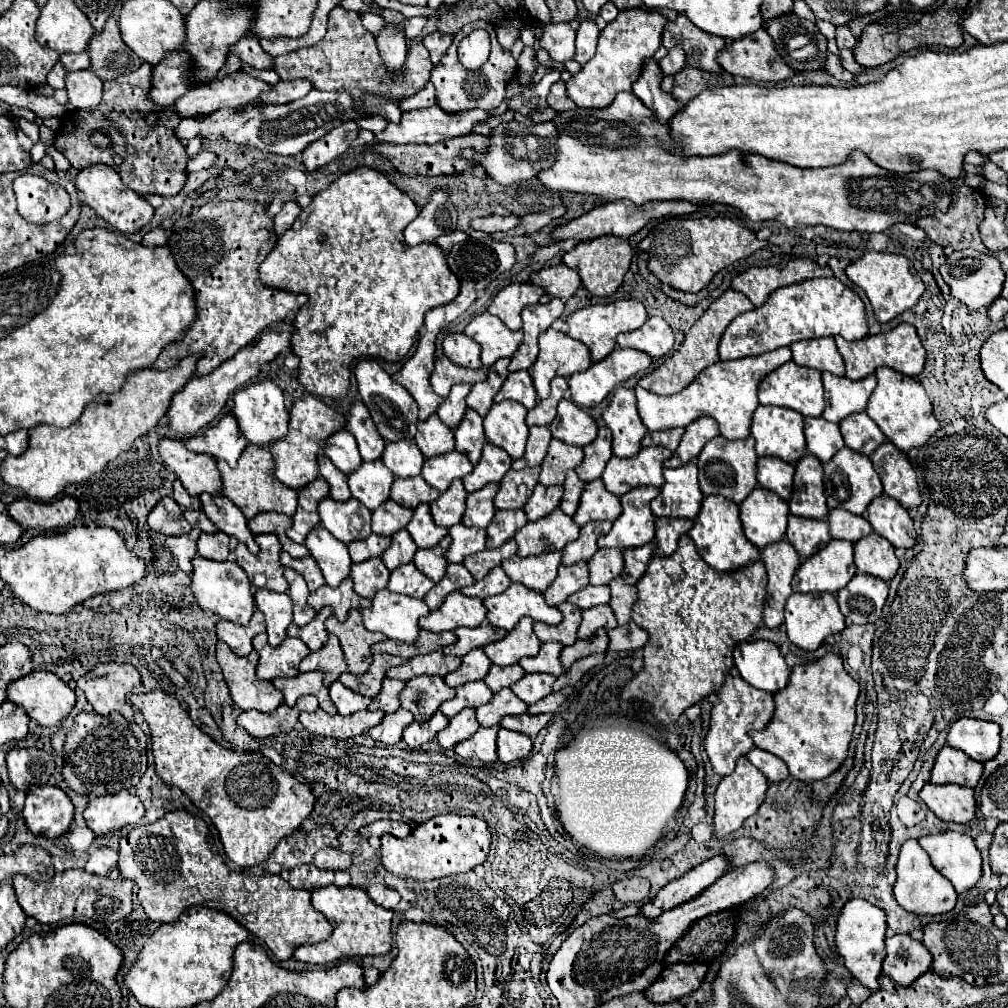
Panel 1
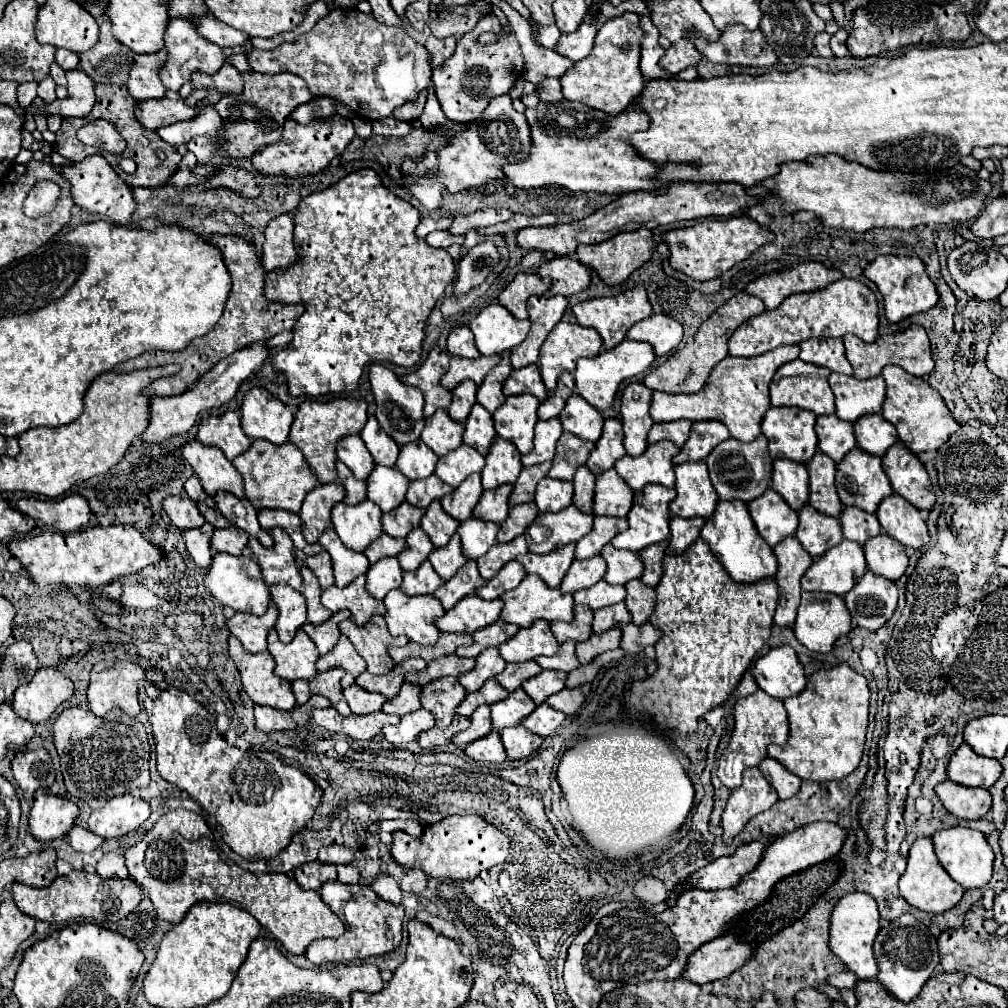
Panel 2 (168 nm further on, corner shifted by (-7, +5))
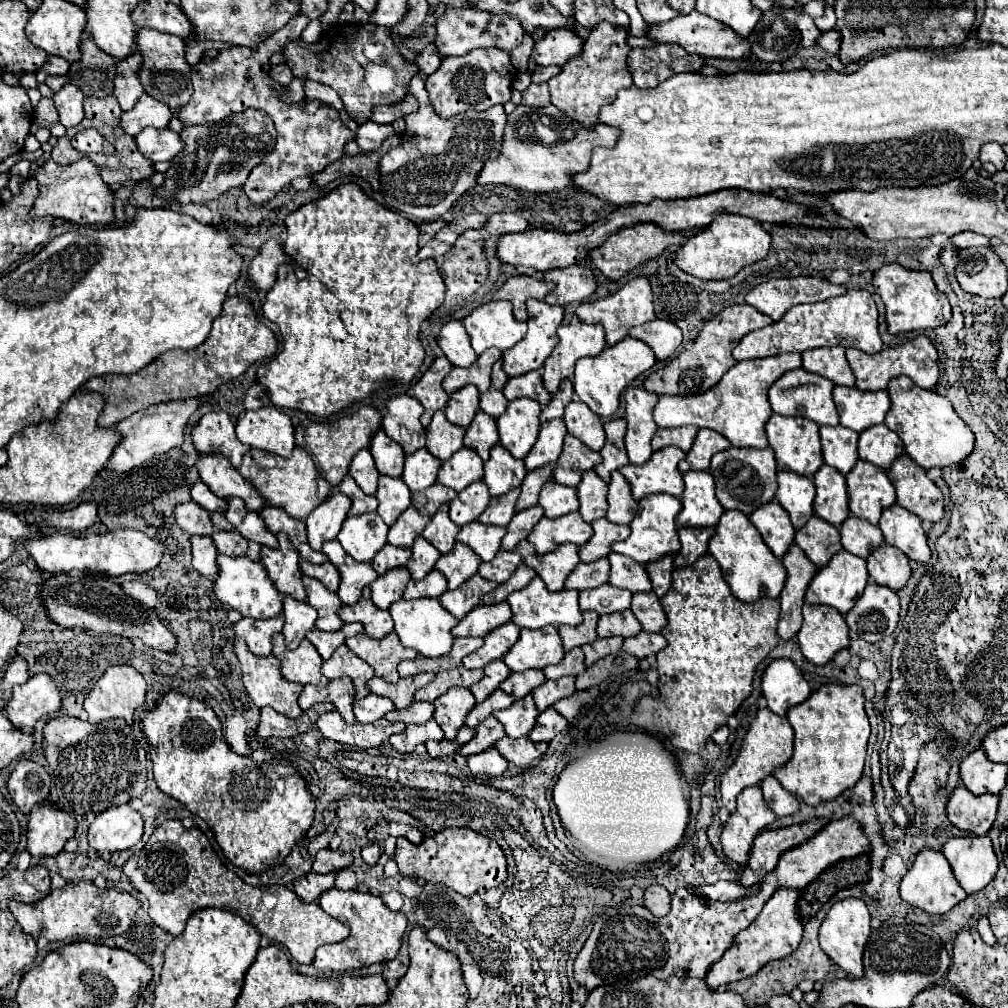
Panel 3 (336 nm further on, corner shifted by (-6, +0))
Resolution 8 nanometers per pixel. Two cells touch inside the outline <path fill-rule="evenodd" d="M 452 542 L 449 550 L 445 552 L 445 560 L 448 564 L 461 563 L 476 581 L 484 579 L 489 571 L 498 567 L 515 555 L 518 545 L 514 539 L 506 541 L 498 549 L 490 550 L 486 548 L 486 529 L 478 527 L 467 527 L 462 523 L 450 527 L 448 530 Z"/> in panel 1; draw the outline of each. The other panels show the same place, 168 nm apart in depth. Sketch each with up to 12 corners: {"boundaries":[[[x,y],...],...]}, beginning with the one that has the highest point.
{"boundaries":[[[462,523],[448,530],[448,564],[486,549],[486,529]],[[510,539],[498,549],[466,557],[462,565],[476,581],[515,555],[517,543]]]}

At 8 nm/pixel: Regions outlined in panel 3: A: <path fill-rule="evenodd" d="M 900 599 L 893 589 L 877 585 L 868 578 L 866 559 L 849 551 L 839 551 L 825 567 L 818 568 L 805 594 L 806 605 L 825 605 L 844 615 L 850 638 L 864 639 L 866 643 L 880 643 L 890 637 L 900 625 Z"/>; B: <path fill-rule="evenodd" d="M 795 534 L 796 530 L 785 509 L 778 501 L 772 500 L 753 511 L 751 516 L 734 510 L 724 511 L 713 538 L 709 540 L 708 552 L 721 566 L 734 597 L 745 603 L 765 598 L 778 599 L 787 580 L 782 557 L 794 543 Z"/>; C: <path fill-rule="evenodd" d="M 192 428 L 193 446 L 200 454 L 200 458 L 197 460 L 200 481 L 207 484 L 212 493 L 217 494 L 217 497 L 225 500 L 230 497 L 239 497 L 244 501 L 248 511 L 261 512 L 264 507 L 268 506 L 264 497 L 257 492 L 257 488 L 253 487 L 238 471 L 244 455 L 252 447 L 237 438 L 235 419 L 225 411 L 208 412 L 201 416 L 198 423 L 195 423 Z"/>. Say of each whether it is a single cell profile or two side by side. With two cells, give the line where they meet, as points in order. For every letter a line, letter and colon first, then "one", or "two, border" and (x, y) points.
A: two, border (869, 579), (852, 608), (844, 616)
B: two, border (749, 516), (750, 522), (764, 543), (781, 558)
C: two, border (200, 455), (213, 453), (224, 456), (237, 468)

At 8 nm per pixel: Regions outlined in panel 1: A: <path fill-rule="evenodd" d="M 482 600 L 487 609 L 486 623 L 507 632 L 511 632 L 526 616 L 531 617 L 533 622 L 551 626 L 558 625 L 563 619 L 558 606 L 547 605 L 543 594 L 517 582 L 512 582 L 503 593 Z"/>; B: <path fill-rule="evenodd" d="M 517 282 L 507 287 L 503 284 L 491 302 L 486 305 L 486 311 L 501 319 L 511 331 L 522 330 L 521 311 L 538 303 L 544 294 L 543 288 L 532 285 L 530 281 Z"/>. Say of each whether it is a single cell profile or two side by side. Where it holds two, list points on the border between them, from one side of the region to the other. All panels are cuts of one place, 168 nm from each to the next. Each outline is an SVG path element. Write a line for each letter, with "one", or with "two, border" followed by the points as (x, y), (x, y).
A: one
B: one

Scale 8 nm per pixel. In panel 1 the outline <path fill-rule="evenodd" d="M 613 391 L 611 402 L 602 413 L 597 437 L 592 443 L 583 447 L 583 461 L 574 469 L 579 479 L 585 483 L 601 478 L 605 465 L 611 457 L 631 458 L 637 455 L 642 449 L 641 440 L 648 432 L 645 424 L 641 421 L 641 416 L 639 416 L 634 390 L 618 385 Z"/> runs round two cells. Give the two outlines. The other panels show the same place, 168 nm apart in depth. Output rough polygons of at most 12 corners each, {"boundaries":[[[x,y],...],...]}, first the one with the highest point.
{"boundaries":[[[618,385],[602,413],[613,454],[639,453],[648,432],[634,390]],[[599,423],[574,469],[585,483],[601,478],[614,456],[611,429]]]}

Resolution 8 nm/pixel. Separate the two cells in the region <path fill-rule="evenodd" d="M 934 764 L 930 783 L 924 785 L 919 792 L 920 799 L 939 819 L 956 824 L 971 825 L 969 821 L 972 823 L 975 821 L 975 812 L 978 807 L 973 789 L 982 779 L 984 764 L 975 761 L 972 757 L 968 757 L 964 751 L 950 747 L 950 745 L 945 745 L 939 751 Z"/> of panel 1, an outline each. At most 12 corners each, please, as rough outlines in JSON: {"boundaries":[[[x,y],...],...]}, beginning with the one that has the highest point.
{"boundaries":[[[945,745],[930,783],[975,788],[984,764]],[[924,785],[919,797],[939,819],[971,825],[974,788]]]}

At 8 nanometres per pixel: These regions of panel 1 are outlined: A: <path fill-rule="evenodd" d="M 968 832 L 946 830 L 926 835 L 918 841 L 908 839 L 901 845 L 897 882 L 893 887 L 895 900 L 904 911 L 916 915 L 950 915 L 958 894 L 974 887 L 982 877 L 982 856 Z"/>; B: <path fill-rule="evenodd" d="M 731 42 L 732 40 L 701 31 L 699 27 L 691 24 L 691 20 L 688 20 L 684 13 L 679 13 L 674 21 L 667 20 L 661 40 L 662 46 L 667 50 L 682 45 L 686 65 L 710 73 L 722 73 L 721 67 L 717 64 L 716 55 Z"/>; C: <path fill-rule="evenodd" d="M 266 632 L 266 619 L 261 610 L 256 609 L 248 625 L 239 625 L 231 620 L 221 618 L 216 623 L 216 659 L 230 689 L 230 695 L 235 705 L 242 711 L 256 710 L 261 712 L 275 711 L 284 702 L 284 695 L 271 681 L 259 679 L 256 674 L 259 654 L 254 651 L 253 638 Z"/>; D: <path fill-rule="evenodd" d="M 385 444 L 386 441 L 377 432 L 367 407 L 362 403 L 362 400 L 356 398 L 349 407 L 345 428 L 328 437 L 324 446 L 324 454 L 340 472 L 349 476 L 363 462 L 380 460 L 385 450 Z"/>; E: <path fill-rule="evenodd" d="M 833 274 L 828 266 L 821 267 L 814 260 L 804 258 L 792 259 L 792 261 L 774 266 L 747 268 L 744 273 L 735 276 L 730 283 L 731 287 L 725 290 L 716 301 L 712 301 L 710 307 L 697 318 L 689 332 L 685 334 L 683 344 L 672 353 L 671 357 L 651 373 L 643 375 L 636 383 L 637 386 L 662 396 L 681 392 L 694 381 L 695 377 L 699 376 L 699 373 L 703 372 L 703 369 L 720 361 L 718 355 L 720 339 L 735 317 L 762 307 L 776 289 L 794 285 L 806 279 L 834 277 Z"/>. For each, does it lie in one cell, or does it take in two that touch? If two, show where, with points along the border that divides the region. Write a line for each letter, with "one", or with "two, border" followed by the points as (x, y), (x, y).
A: two, border (918, 841), (918, 844), (928, 855), (932, 866), (946, 878), (958, 893)
B: one
C: two, border (218, 640), (222, 640), (239, 656), (246, 656), (253, 650)
D: two, border (345, 427), (355, 439), (355, 447), (364, 461)
E: two, border (730, 288), (738, 290), (755, 308)

